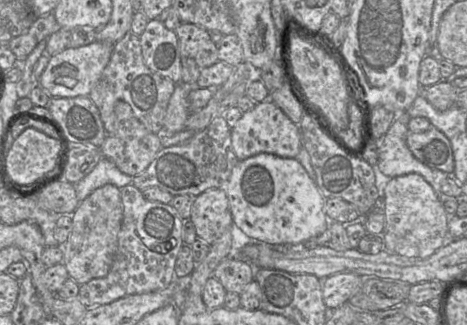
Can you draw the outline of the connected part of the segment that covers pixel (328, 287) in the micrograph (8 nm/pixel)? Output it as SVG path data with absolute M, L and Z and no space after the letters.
M337 273L321 280L323 301L326 307L335 309L349 301L364 279L354 273Z

